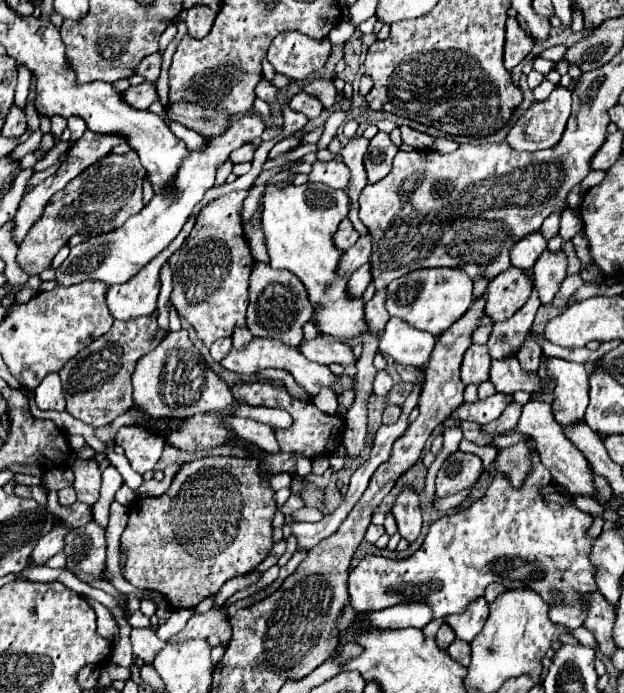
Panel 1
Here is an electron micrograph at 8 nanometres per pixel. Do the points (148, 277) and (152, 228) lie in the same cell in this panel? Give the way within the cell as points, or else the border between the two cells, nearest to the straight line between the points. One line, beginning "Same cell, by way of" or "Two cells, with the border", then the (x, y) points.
Two cells, with the border (109, 286), (126, 283), (126, 281), (133, 279), (156, 255), (159, 255), (170, 245), (180, 234), (186, 221), (191, 216)

